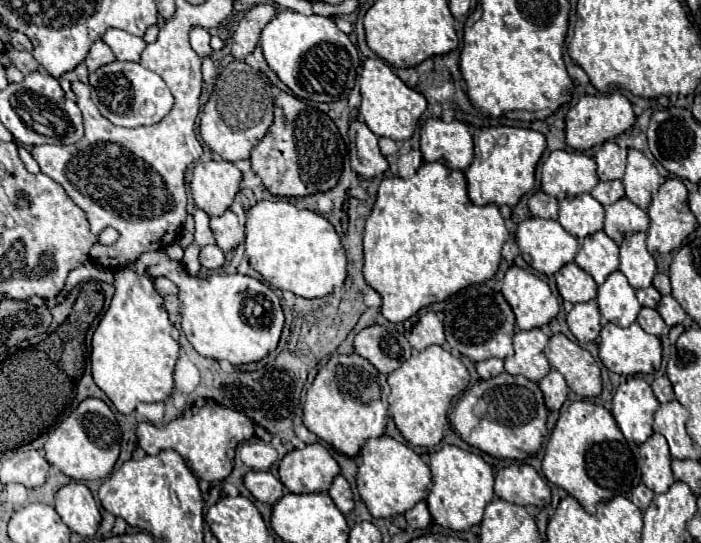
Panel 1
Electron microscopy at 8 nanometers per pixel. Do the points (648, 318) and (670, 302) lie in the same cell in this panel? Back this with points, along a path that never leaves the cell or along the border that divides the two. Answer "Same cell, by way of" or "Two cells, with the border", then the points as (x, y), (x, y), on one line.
Two cells, with the border (656, 308), (656, 311), (666, 322), (666, 325), (671, 328)

